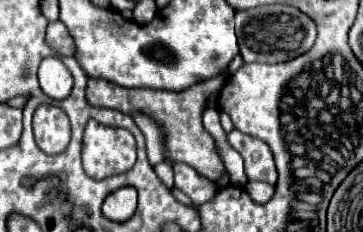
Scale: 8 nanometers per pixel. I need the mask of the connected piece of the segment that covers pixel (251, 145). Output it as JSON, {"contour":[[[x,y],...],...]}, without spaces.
{"contour":[[[237,129],[227,134],[227,139],[236,151],[244,159],[244,171],[248,181],[270,181],[270,185],[276,185],[276,167],[274,157],[268,145],[256,137],[250,137]]]}

